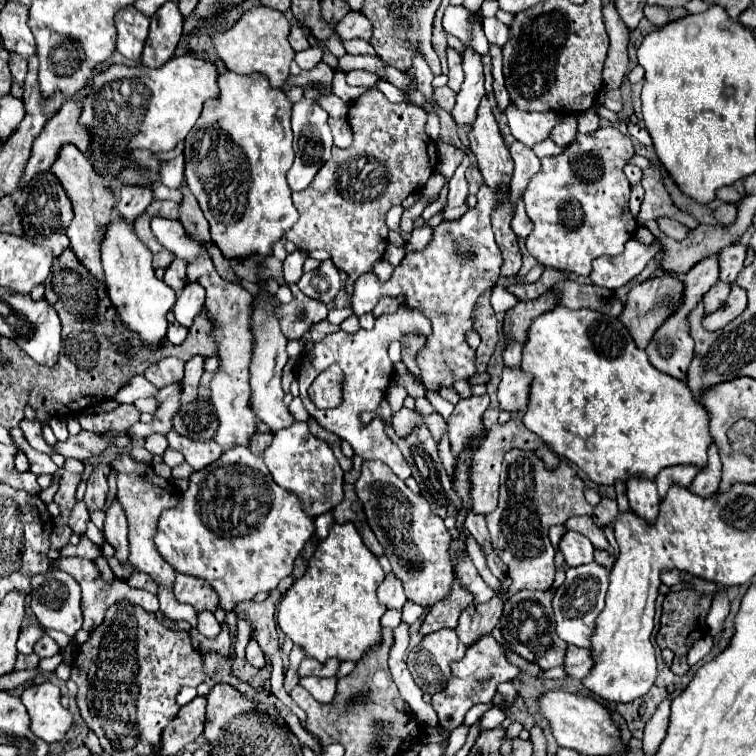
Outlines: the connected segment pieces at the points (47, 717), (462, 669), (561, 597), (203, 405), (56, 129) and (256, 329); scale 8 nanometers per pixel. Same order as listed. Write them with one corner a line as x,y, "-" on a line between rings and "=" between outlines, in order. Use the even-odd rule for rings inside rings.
43,682
39,686
29,686
21,694
21,702
31,718
31,732
45,742
59,742
73,724
73,716
59,702
59,686
=
491,634
487,638
479,638
479,642
475,642
471,648
467,648
463,660
453,662
451,670
453,670
453,674
451,674
447,688
433,696
433,708
437,710
439,724
445,730
453,730
453,728
461,726
461,722
471,706
475,706
479,702
491,702
495,696
497,684
513,680
521,672
517,666
513,666
507,660
507,648
503,644
499,644
=
597,562
567,568
567,578
555,590
555,596
551,600
553,622
555,622
555,630
557,630
559,638
563,638
567,644
589,648
589,644
591,644
589,638
595,628
595,620
597,620
599,612
603,610
603,598
605,598
607,586
609,586
607,570
603,566
599,566
=
203,398
181,406
173,418
173,428
177,434
199,438
199,440
211,440
217,432
217,426
219,420
215,408
211,406
209,400
=
75,100
63,102
59,114
55,114
47,122
45,130
39,134
39,138
33,144
31,158
25,166
23,184
27,184
35,174
47,172
53,166
55,158
59,156
63,144
73,144
83,154
91,150
91,134
87,134
87,126
79,124
79,114
81,114
81,102
=
261,286
261,302
255,304
253,308
253,336
255,336
255,346
253,346
253,362
251,362
251,408
257,414
257,418
265,424
269,424
273,430
281,430
293,424
293,416
289,408
283,404
283,390
281,390
281,370
287,362
287,352
285,352
285,342
287,338
283,336
279,328
279,320
273,312
273,304
267,300
269,294
265,286

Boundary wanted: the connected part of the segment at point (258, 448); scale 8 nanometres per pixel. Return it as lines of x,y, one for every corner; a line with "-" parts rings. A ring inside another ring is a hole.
257,432
251,437
249,449
255,455
262,455
265,449
271,444
272,440
273,434

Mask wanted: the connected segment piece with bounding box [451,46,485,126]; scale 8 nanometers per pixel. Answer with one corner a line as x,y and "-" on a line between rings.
469,46
465,48
463,72
465,72
465,80
463,80
461,90
457,94
457,102
455,102
455,106
451,110
453,122
457,126
469,126
475,120
479,102
485,96
481,56
473,48
469,48

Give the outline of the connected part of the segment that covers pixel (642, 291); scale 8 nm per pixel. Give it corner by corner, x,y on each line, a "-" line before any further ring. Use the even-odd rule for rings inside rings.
661,274
661,276
653,276
649,280
645,280
641,286
635,286
625,302
625,308
619,316
619,320
623,322
623,326
627,326
631,338
635,340
635,344
643,350
651,336
655,334
655,330
673,314
673,310
681,304
683,298
683,282
669,276
669,274

